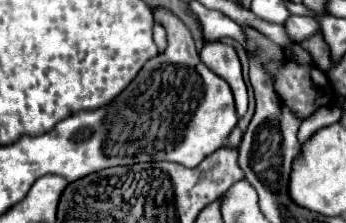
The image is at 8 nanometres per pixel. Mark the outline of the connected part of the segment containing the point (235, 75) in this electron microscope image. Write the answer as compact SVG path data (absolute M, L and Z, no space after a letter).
M205 42L203 50L201 50L201 62L211 72L215 72L223 80L227 80L227 84L231 86L233 96L235 96L237 114L241 118L247 112L247 86L243 82L241 62L239 62L235 48L229 44L223 44L223 42Z

